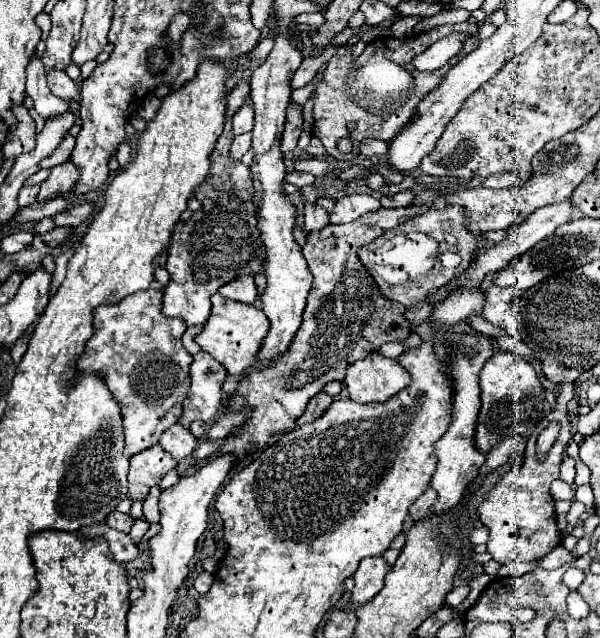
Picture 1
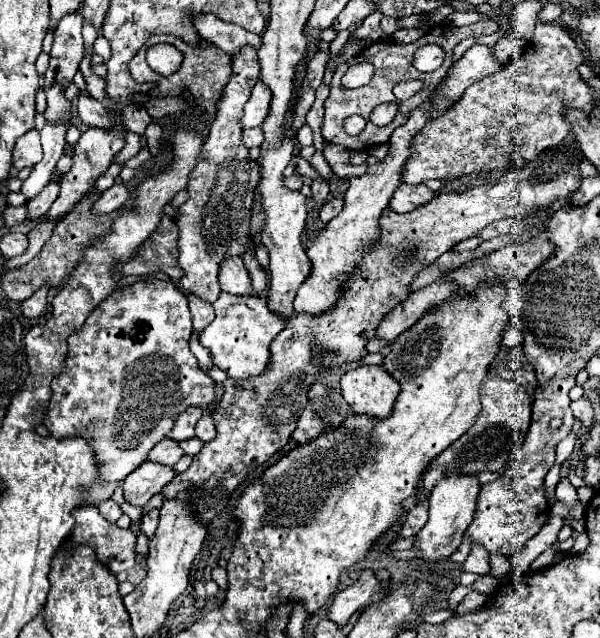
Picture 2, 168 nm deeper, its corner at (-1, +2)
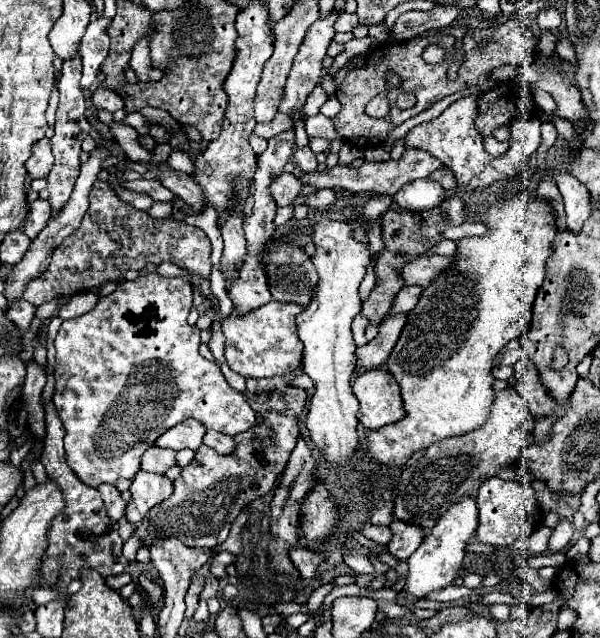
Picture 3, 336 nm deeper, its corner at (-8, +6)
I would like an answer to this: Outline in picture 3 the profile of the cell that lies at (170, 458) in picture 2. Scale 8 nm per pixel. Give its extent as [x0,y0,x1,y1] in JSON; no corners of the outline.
[141,447,175,475]

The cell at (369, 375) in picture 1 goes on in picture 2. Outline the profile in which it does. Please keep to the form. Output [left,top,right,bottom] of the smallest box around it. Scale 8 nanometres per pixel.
[340,365,400,417]

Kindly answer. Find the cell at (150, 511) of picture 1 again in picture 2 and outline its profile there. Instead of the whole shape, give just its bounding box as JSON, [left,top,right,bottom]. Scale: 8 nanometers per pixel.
[140,509,158,539]

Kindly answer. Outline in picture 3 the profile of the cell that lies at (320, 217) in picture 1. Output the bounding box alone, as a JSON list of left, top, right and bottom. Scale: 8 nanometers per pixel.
[293,147,317,173]

